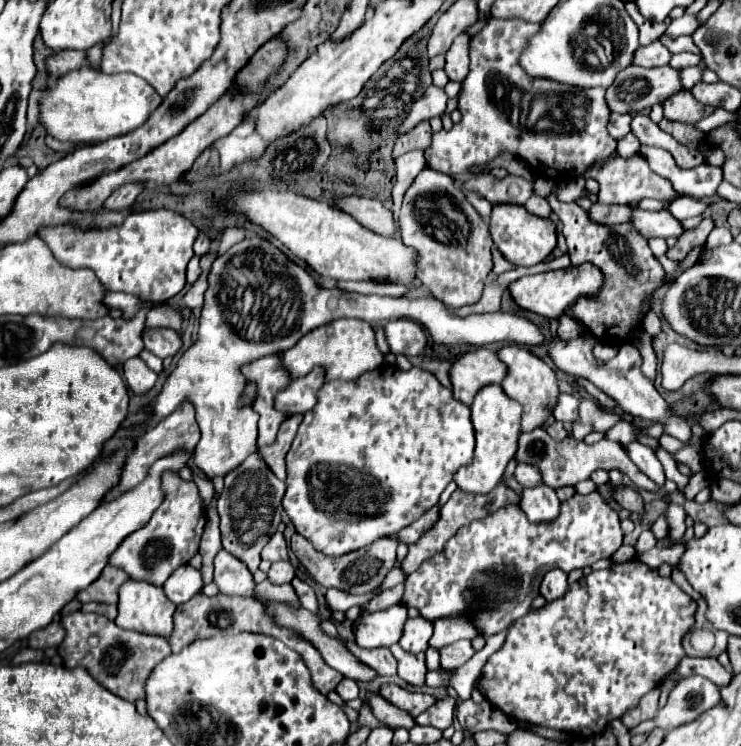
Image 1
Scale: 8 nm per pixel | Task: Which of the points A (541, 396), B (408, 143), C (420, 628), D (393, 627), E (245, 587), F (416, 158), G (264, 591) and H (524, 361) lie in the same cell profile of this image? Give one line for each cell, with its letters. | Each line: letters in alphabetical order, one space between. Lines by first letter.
A H
B
C
D
E
F
G

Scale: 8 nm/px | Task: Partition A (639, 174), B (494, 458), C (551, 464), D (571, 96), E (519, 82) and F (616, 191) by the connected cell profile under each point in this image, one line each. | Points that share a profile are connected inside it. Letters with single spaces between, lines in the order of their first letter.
A F
B
C
D E

